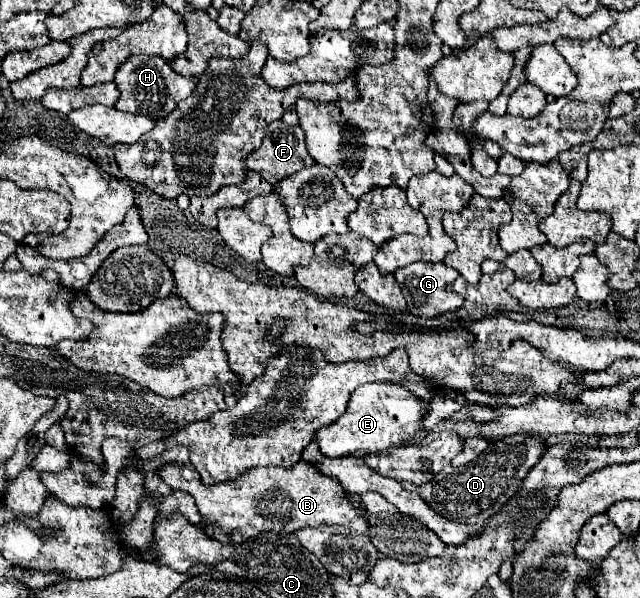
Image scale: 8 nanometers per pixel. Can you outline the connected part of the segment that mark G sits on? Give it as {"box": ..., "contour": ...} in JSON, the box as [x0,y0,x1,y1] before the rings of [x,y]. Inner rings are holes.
{"box":[393,263,465,317],"contour":[[[415,263],[415,265],[407,265],[403,269],[397,269],[393,275],[407,299],[407,309],[413,315],[439,317],[441,313],[455,311],[465,303],[465,299],[461,295],[457,295],[449,289],[449,285],[459,277],[459,273],[443,263]]]}

